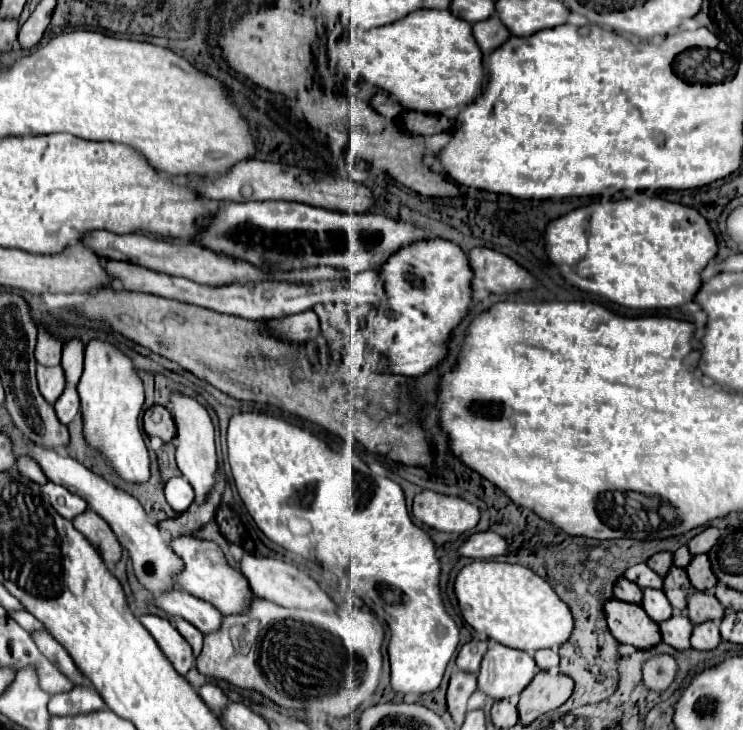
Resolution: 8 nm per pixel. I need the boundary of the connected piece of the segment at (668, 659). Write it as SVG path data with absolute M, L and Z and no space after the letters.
M659 654L659 656L645 660L641 666L641 672L643 672L643 684L649 690L661 692L673 682L673 678L677 674L677 662L673 656Z

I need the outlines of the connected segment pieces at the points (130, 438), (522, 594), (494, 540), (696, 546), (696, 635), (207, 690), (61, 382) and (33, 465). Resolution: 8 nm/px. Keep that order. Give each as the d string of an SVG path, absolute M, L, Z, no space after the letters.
M91 340L85 348L85 368L77 384L81 398L83 436L87 444L101 452L113 472L133 484L147 484L151 478L149 452L139 430L139 414L143 408L143 384L133 370L131 360L115 346Z
M475 560L461 568L453 592L463 620L487 638L533 654L539 648L559 648L573 628L571 612L553 588L525 566Z
M487 530L487 532L471 534L465 542L461 542L457 552L459 556L467 556L467 558L493 558L505 554L507 544L499 534Z
M713 526L705 528L703 532L699 532L697 536L693 536L693 538L689 540L689 544L687 544L689 552L691 552L691 554L703 554L703 552L709 552L709 548L717 542L719 534L721 534L721 532L719 532L717 528L713 528Z
M707 620L701 624L693 626L691 632L691 646L697 650L711 650L719 644L719 622L717 620Z
M205 684L199 688L199 696L211 706L211 710L217 714L217 708L223 708L229 700L223 694L223 690L217 684Z
M37 366L37 384L39 384L41 396L49 404L55 404L55 400L65 390L65 376L61 372L61 366L57 366L57 368L41 368L41 366Z
M17 456L17 472L25 478L29 478L35 484L47 484L45 474L41 472L41 468L37 468L37 462L31 456Z

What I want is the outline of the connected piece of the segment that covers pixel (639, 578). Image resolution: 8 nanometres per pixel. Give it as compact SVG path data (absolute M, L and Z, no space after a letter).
M635 564L635 566L629 566L625 576L635 582L637 586L641 588L661 588L663 586L663 578L659 578L651 568L647 568L647 564Z

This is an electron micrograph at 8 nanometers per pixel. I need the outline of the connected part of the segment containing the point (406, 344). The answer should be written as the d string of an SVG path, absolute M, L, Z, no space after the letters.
M443 238L419 240L393 252L391 258L379 268L379 278L385 290L385 298L379 302L377 314L365 322L363 330L353 340L361 342L369 352L377 354L377 358L369 360L371 372L403 374L403 376L419 376L429 372L443 360L447 336L461 322L461 318L469 312L471 306L469 282L473 274L469 270L465 254L457 244Z

